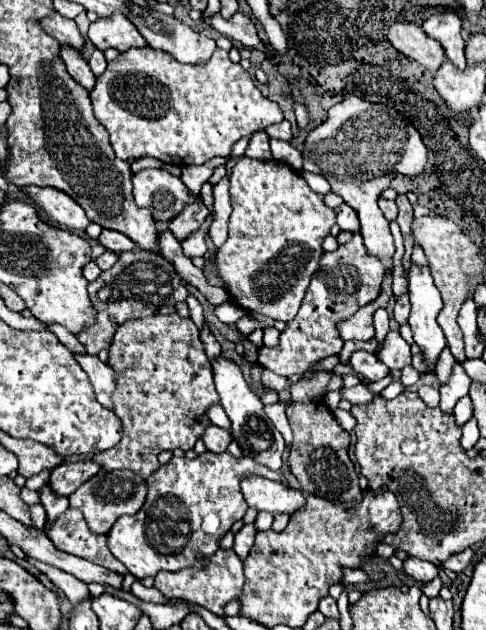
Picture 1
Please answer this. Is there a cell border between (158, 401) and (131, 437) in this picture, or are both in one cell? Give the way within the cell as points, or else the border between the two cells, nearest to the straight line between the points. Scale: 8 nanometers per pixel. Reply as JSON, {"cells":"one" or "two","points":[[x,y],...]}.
{"cells":"one","points":[[145,427]]}

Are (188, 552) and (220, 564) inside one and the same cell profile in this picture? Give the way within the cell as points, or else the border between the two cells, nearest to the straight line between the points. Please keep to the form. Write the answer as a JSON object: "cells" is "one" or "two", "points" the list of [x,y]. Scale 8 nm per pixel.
{"cells":"two","points":[[155,577],[163,571],[177,572],[189,567],[201,568],[203,567],[201,560],[211,558],[220,549]]}

